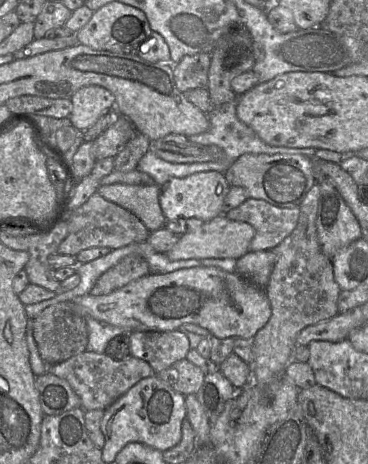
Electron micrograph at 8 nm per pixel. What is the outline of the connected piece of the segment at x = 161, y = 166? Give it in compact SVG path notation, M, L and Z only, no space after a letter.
M148 150L139 160L136 169L148 174L154 183L164 186L171 178L183 178L197 172L225 172L225 159L218 162L171 163Z

